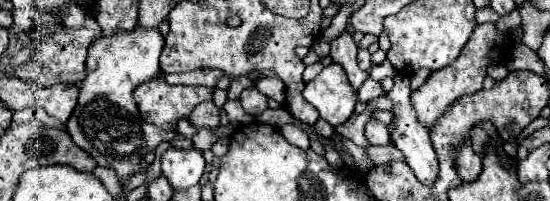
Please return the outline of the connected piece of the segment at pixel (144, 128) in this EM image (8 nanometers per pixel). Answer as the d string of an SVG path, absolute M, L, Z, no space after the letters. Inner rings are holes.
M136 27L136 31L116 31L114 35L102 35L92 41L86 59L86 79L80 87L80 97L66 127L74 143L88 151L98 165L116 169L118 177L128 177L136 169L146 167L146 153L156 149L162 141L170 141L174 133L160 131L152 123L146 123L132 99L132 91L160 73L160 53L164 37L158 29Z

